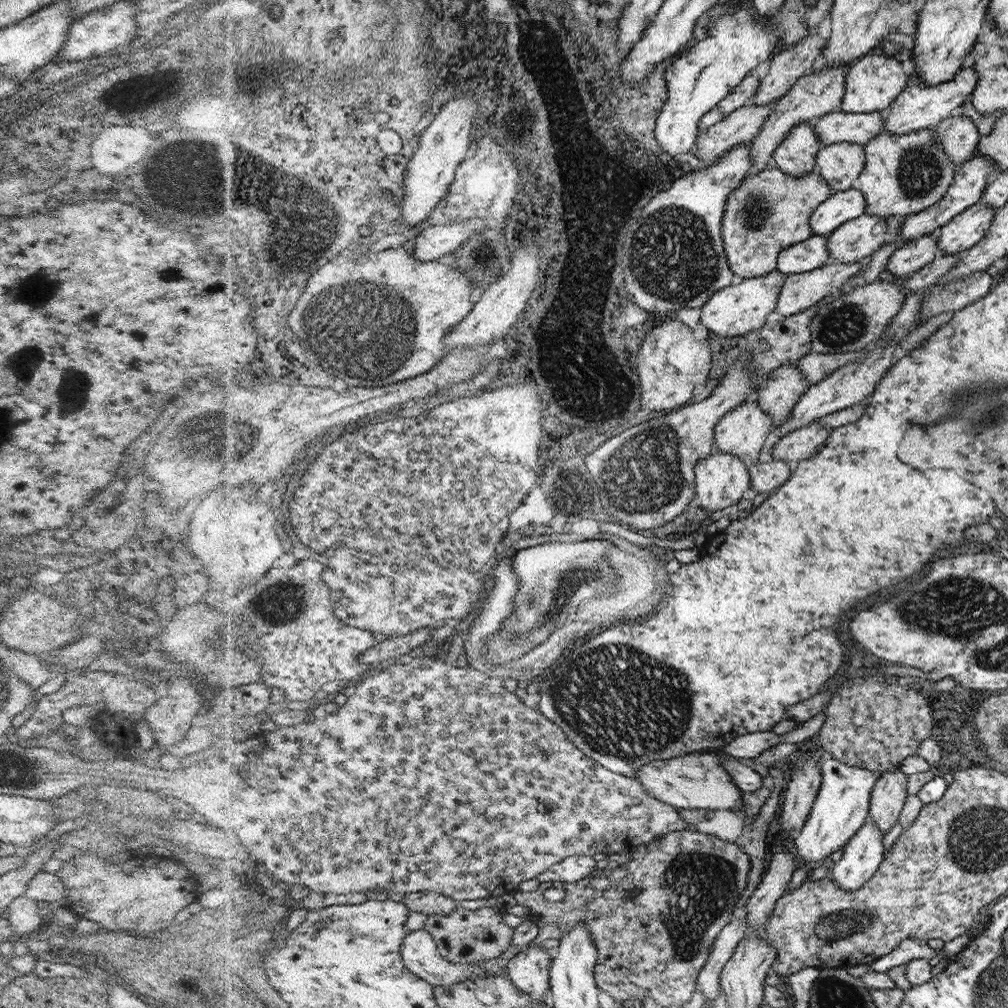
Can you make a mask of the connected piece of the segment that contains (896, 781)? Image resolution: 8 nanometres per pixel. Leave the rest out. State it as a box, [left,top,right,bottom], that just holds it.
[868,771,909,834]

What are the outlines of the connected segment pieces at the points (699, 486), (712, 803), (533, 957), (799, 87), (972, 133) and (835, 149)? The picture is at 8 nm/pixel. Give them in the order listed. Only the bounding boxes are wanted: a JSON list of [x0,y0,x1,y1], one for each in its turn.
[[695,450,751,514],[635,752,746,810],[504,945,550,1001],[751,63,849,172],[934,113,982,169],[816,142,866,193]]

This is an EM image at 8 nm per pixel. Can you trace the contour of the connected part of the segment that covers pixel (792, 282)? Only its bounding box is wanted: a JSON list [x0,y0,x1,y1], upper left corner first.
[775,257,871,317]

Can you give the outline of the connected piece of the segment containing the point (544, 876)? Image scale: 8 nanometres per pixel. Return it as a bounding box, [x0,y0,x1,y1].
[536,856,596,883]

